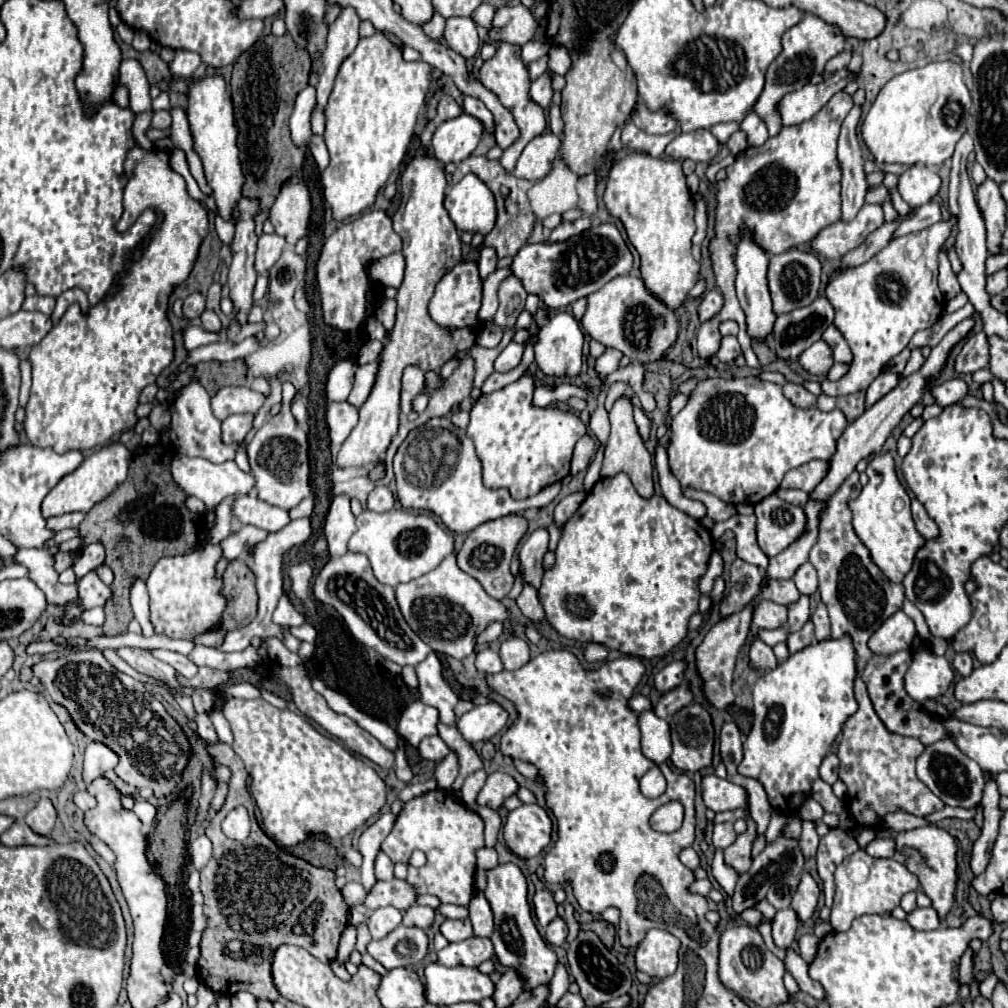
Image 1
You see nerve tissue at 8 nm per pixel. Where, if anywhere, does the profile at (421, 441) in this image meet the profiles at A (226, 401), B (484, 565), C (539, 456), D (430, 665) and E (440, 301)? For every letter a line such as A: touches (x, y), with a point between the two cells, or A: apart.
A: apart
B: touches (489, 521)
C: touches (500, 487)
D: apart
E: apart

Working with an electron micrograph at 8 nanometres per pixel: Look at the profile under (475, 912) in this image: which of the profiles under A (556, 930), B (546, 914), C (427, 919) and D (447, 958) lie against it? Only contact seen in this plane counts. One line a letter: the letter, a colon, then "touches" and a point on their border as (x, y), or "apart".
A: apart
B: apart
C: apart
D: touches (481, 936)

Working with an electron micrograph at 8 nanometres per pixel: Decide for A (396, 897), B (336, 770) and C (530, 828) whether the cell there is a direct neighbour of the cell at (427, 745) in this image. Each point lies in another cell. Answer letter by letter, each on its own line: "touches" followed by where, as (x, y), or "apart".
A: apart
B: apart
C: apart

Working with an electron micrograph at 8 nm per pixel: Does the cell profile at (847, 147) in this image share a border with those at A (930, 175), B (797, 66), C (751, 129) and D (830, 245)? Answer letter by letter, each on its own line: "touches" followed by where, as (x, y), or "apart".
A: apart
B: apart
C: apart
D: touches (854, 216)

